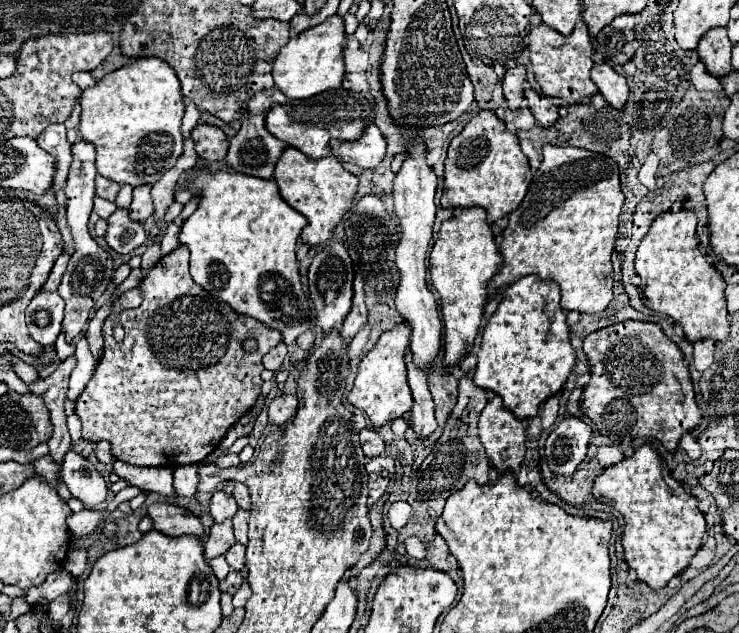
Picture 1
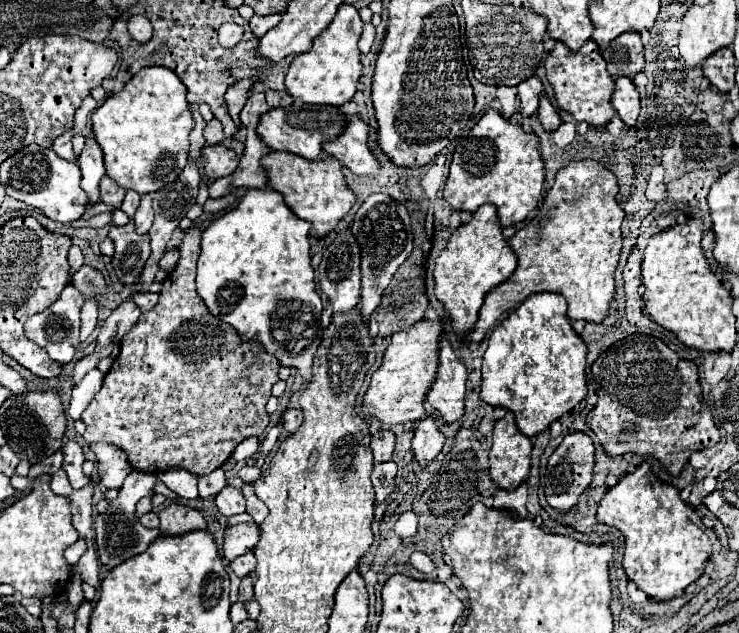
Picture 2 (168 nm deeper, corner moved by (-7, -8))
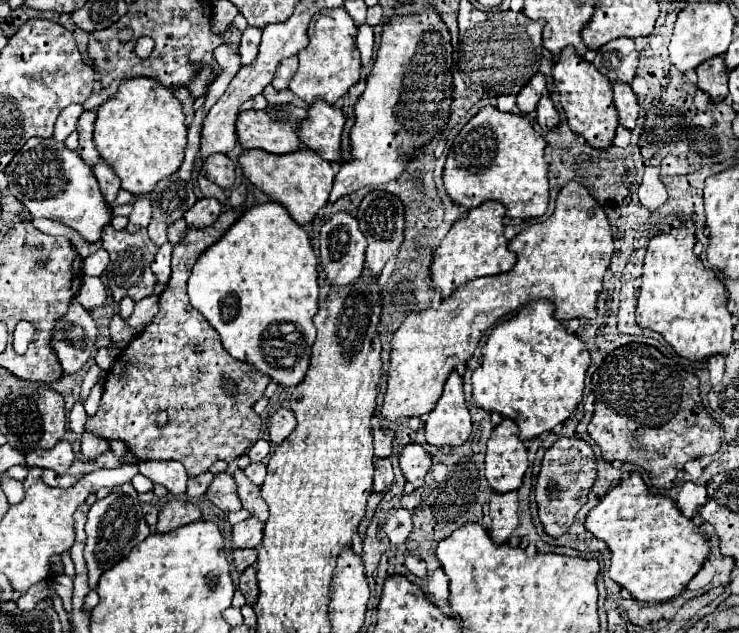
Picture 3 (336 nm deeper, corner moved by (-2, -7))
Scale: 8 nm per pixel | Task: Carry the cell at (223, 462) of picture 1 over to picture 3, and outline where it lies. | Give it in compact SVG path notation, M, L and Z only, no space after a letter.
M249 463L249 465L245 467L245 475L247 475L255 485L261 485L263 479L265 479L265 475L267 475L265 463Z

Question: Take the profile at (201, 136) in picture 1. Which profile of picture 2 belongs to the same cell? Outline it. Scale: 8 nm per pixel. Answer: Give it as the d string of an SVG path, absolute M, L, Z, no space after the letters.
M214 144L214 146L204 146L202 148L202 162L204 162L204 172L208 178L216 180L220 176L228 176L236 170L238 166L238 154L224 144Z

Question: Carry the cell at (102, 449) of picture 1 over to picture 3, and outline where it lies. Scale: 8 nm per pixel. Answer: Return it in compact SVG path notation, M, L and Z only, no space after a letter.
M83 433L83 441L81 441L81 453L87 457L87 459L95 459L99 457L101 453L105 453L109 449L109 443L107 439L103 437L93 437L91 433Z

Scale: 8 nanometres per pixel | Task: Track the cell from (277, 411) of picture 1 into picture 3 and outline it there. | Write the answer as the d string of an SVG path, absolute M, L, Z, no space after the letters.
M277 409L269 421L269 439L271 443L279 445L287 439L287 435L295 429L295 415L291 409Z

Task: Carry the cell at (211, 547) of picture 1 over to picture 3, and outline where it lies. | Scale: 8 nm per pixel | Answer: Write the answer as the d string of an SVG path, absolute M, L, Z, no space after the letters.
M249 517L247 521L241 521L233 525L233 549L247 549L247 547L259 547L263 539L265 523L257 517Z

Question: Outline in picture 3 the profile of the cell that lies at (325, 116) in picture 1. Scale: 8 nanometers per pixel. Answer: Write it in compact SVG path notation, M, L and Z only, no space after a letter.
M269 105L261 111L241 111L235 121L237 139L243 145L243 149L263 149L267 153L293 153L299 149L297 139L297 127L307 117L307 109L287 105Z

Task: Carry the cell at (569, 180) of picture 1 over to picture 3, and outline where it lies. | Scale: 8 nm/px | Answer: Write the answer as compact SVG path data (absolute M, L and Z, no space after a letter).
M567 183L555 201L553 215L543 221L535 223L527 229L523 229L511 243L509 249L517 253L517 263L511 271L493 275L493 277L481 277L475 281L469 281L461 285L451 297L443 299L439 307L429 307L419 313L411 313L403 325L395 331L391 341L391 365L389 365L389 379L387 379L387 391L381 407L381 415L385 419L399 419L399 417L421 417L433 411L435 403L443 395L443 387L451 371L457 369L457 365L465 365L481 337L495 327L499 319L505 315L511 315L525 307L531 301L547 299L555 305L553 317L557 321L567 319L595 319L595 303L597 295L603 287L603 275L609 267L611 255L613 255L613 237L611 237L611 225L603 211L603 207L589 195L589 191L579 183Z

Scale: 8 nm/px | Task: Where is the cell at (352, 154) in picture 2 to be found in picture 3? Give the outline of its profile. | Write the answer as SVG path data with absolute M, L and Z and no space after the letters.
M317 99L307 107L307 119L301 121L297 137L321 159L333 163L341 159L341 131L345 117L339 109Z

